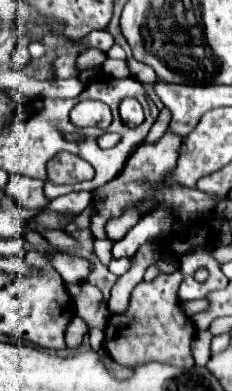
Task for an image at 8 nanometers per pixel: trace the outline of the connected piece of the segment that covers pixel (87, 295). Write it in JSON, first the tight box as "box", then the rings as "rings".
{"box":[75,282,108,330],"rings":[[[88,282],[82,284],[82,294],[75,300],[75,314],[78,314],[88,326],[98,326],[104,330],[104,322],[108,320],[108,308],[102,304],[100,290]]]}

